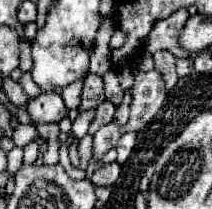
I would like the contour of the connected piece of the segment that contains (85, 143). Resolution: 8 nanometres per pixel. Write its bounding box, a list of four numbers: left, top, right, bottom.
[78,134,92,166]

